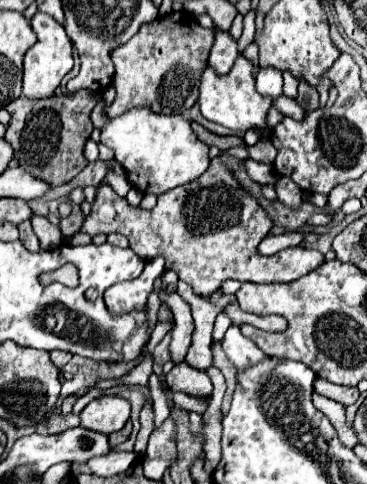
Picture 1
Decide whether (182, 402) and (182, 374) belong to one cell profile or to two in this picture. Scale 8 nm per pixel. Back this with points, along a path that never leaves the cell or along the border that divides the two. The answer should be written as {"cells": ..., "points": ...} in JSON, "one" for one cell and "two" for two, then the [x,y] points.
{"cells":"two","points":[[173,393],[183,392],[185,395],[193,396],[195,399],[210,398]]}

